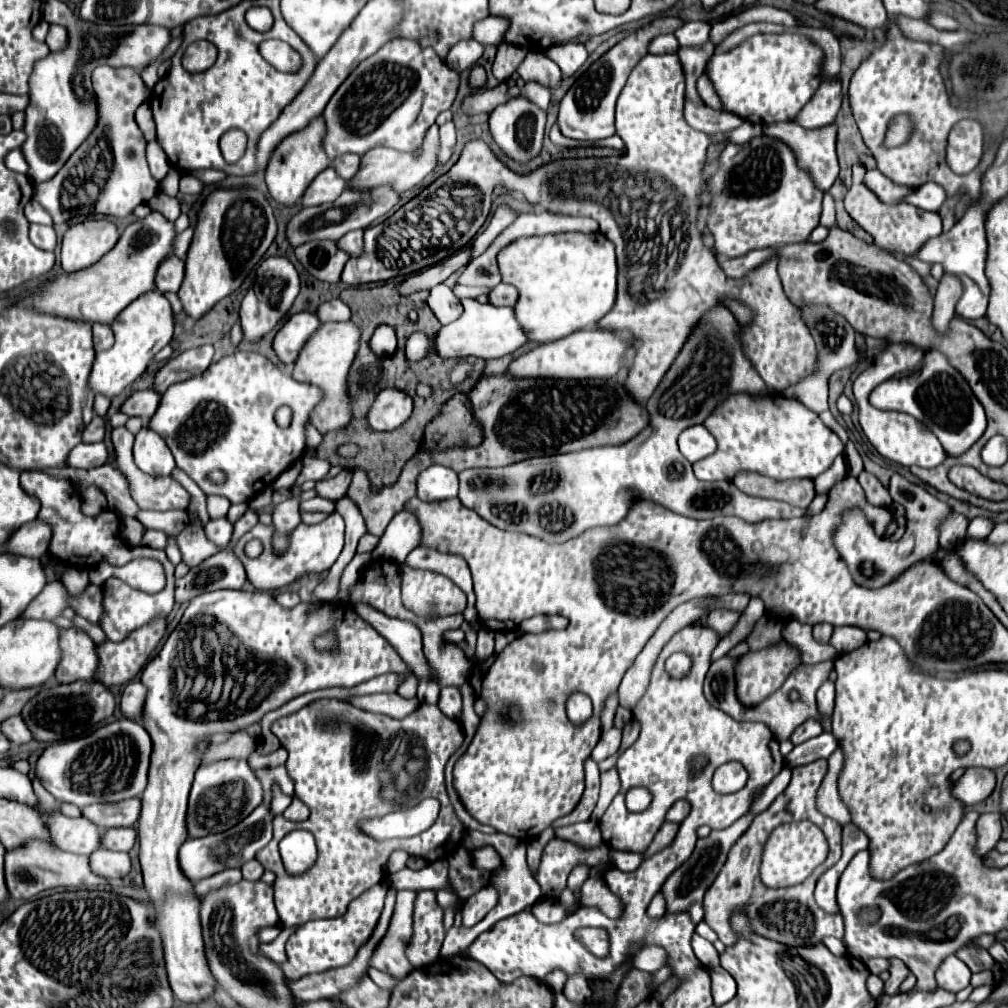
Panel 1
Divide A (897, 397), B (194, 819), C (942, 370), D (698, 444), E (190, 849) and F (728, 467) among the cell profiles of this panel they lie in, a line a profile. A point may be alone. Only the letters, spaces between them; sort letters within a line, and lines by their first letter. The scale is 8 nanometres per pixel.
A C
B
D
E
F

